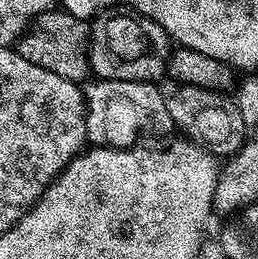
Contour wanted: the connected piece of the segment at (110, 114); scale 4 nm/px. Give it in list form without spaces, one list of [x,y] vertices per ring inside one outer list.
[[[100,78],[94,79],[92,81],[94,84],[86,83],[83,88],[83,97],[85,100],[85,135],[87,137],[88,143],[93,146],[100,146],[103,148],[127,148],[130,147],[144,132],[150,132],[153,136],[164,137],[166,134],[164,132],[174,131],[175,125],[171,114],[167,114],[167,106],[165,105],[165,97],[163,95],[162,89],[157,89],[158,85],[156,83],[144,80],[143,82],[135,82],[134,80],[102,80]]]

